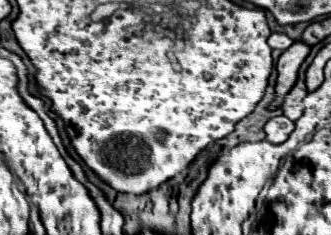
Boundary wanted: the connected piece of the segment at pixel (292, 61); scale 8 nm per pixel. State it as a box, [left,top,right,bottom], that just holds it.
[268,40,310,110]

